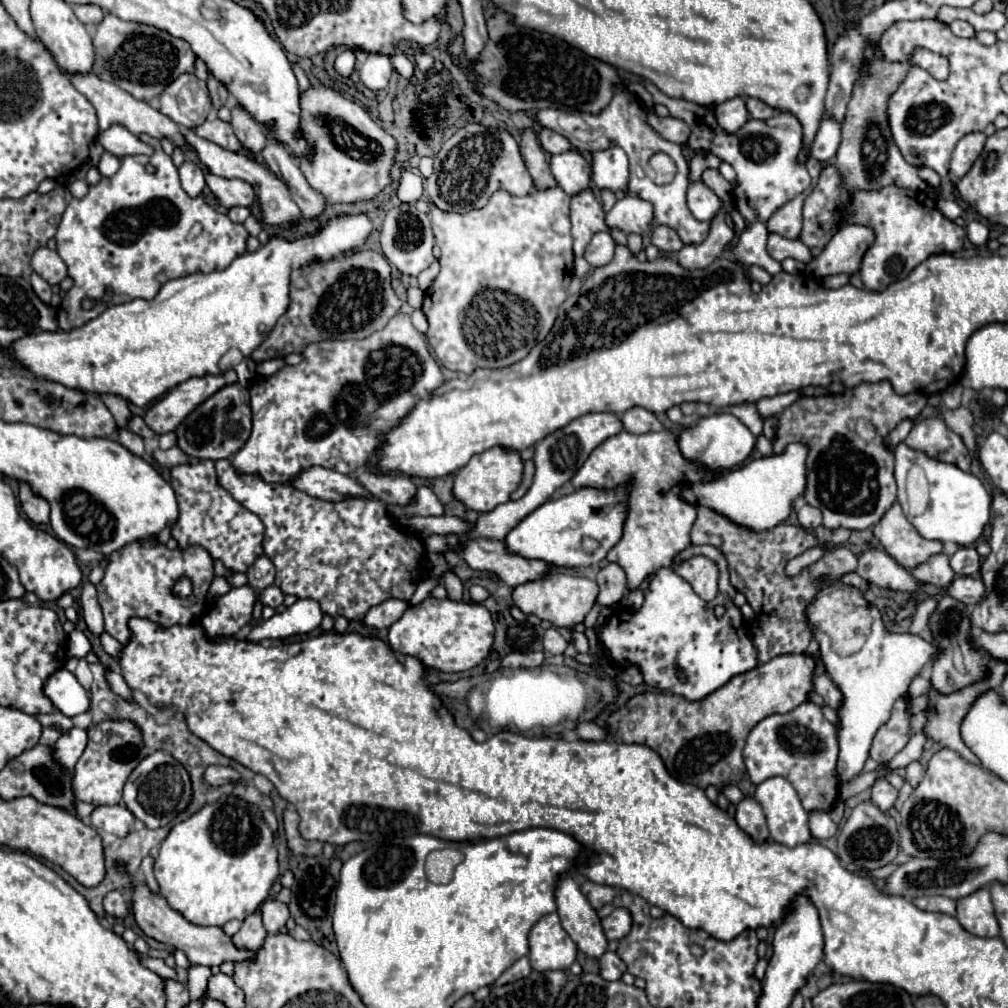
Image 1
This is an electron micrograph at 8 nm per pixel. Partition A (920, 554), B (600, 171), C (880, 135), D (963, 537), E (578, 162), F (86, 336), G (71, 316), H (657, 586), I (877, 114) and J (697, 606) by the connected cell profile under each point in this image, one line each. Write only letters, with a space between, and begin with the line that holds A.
A
B
C I
D
E
F
G
H J

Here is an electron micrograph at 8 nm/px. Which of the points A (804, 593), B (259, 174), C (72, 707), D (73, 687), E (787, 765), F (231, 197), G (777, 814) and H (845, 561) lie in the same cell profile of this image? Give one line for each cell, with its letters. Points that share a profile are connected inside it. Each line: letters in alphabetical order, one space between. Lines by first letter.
A H
B
C D
E
F
G

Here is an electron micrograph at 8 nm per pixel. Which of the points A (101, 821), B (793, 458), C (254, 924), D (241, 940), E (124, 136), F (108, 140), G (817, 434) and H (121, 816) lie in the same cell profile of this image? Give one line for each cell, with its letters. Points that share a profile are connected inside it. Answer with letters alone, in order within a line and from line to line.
A H
B
C D
E F
G

